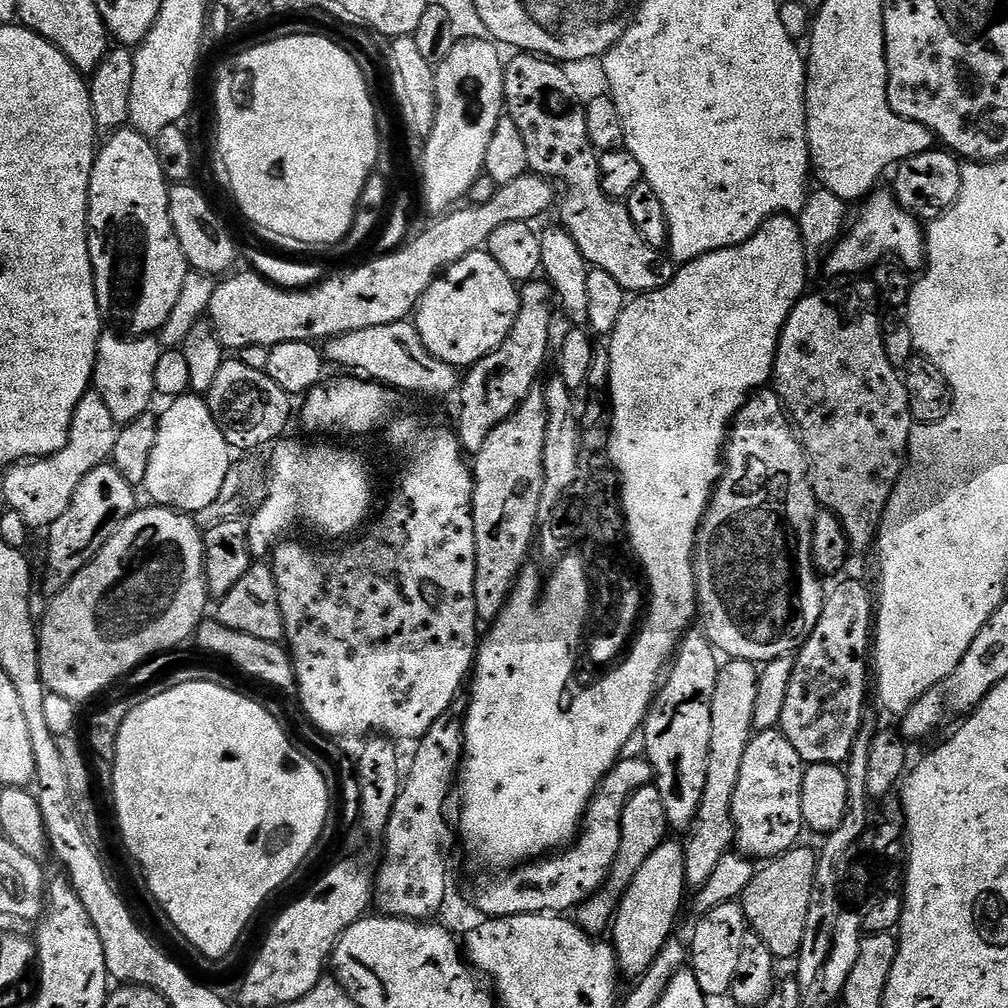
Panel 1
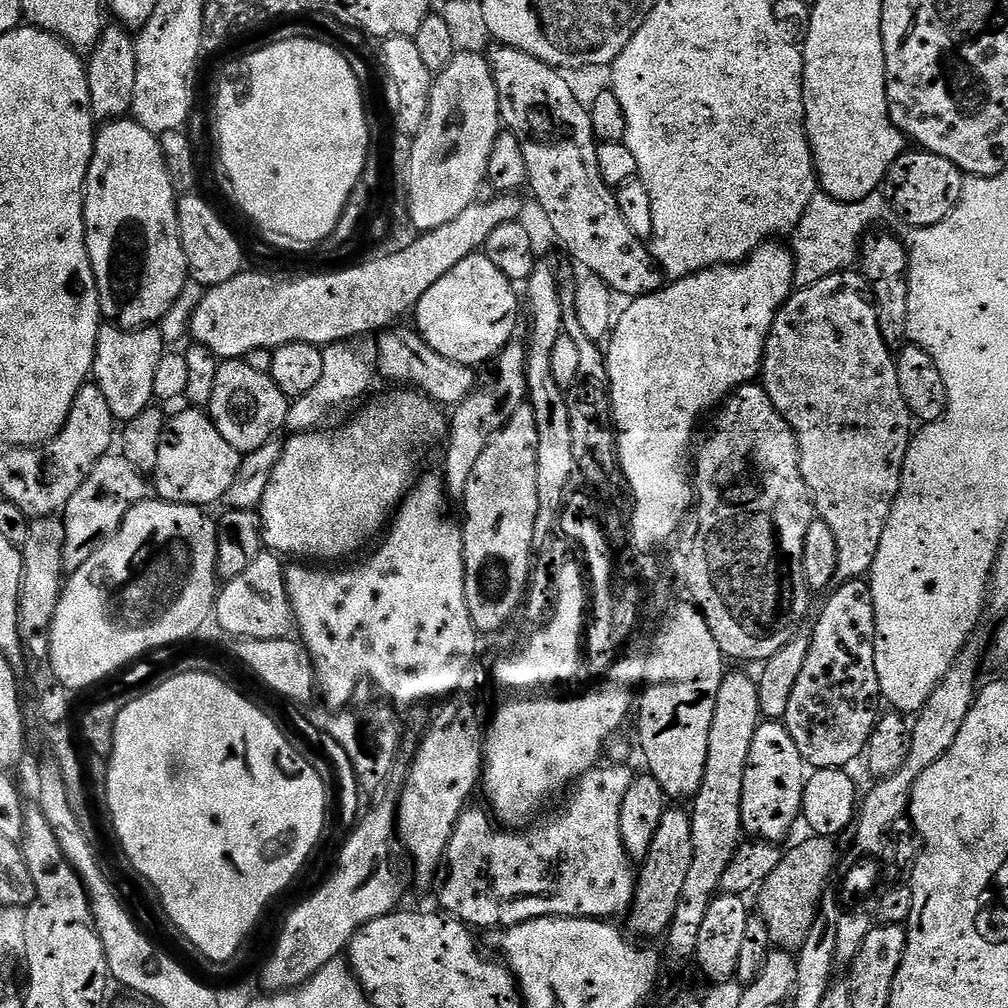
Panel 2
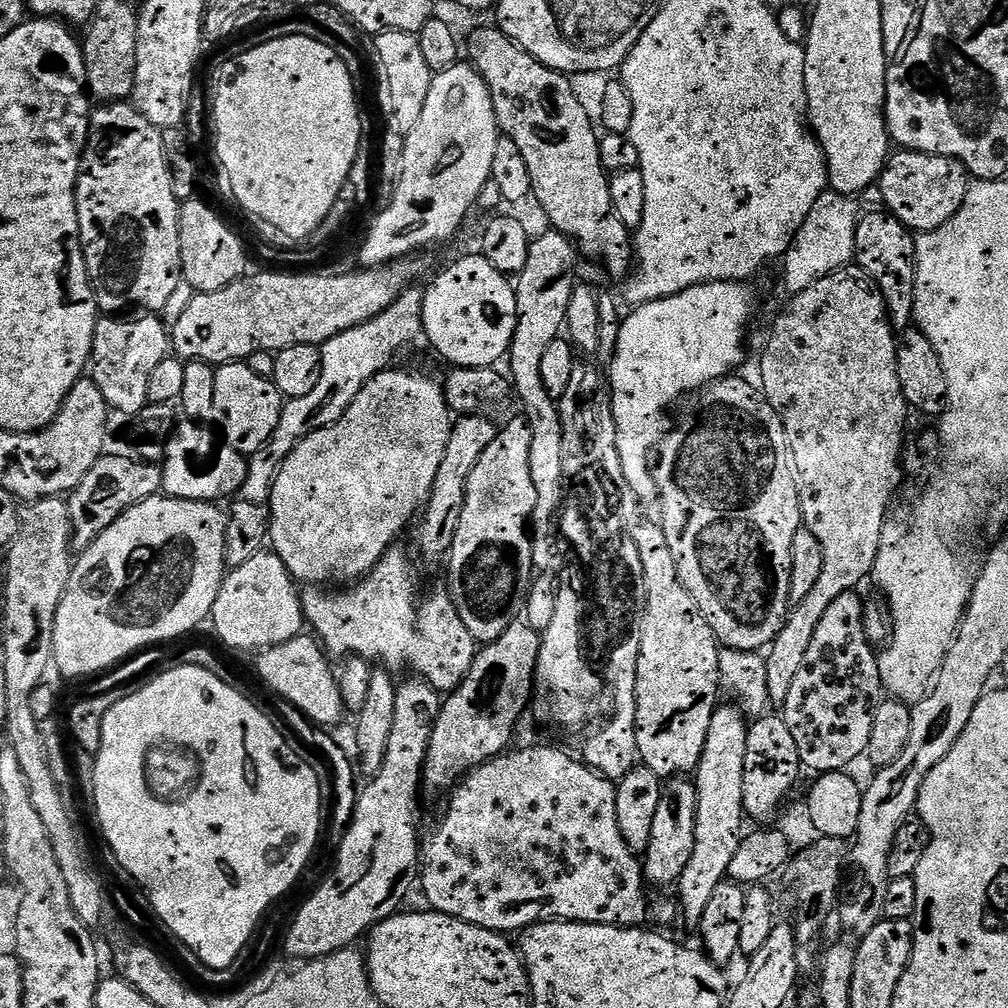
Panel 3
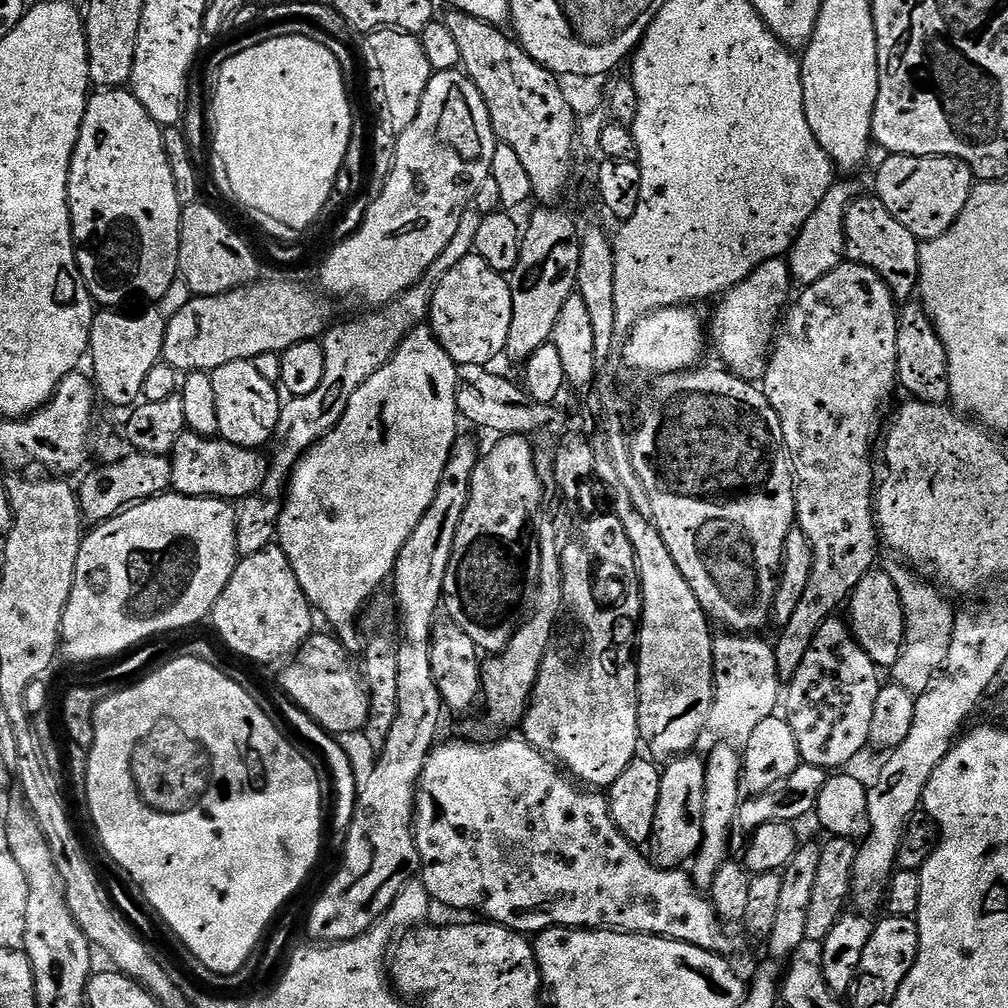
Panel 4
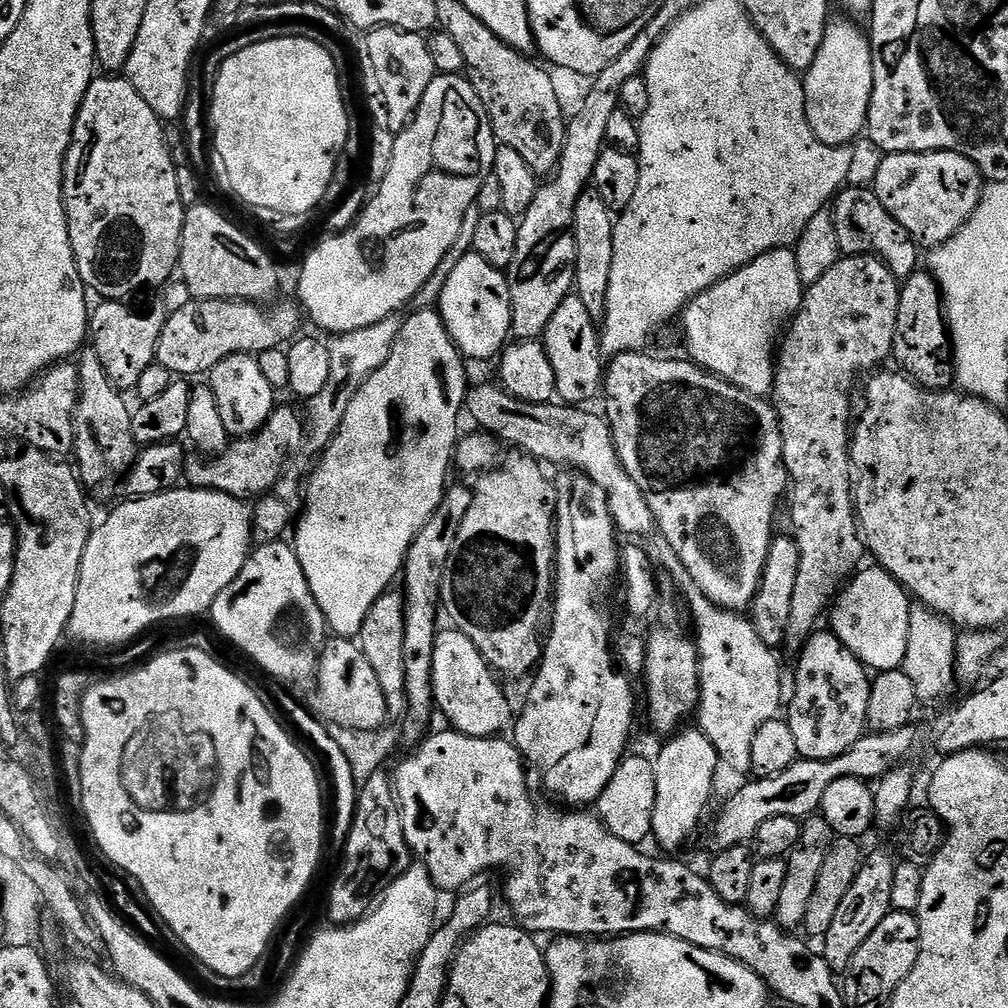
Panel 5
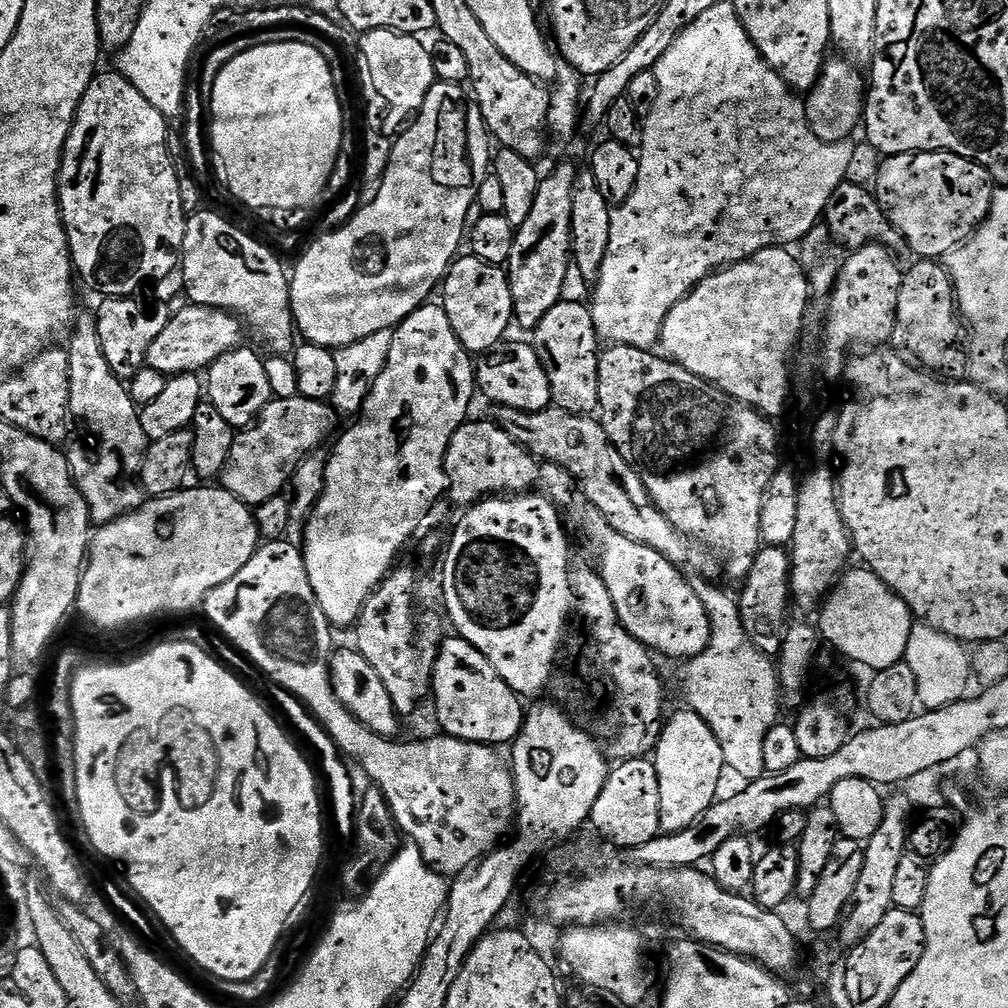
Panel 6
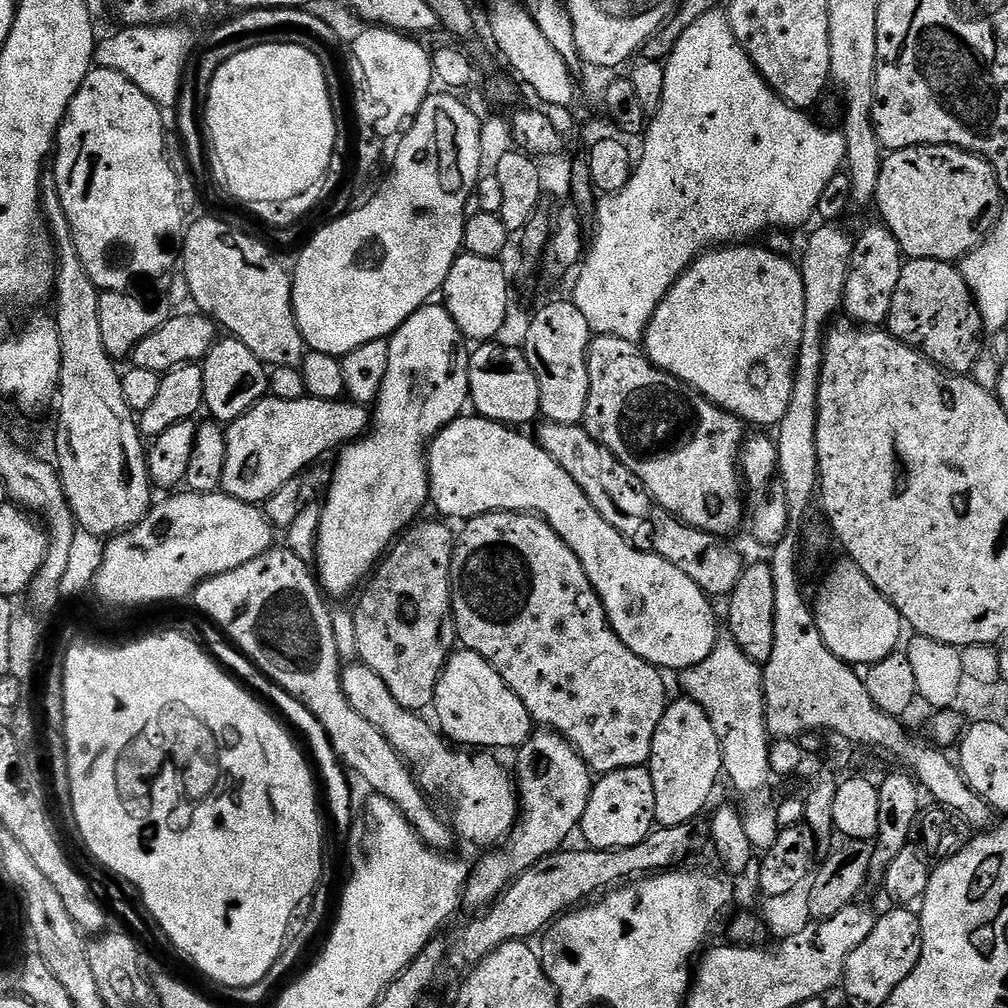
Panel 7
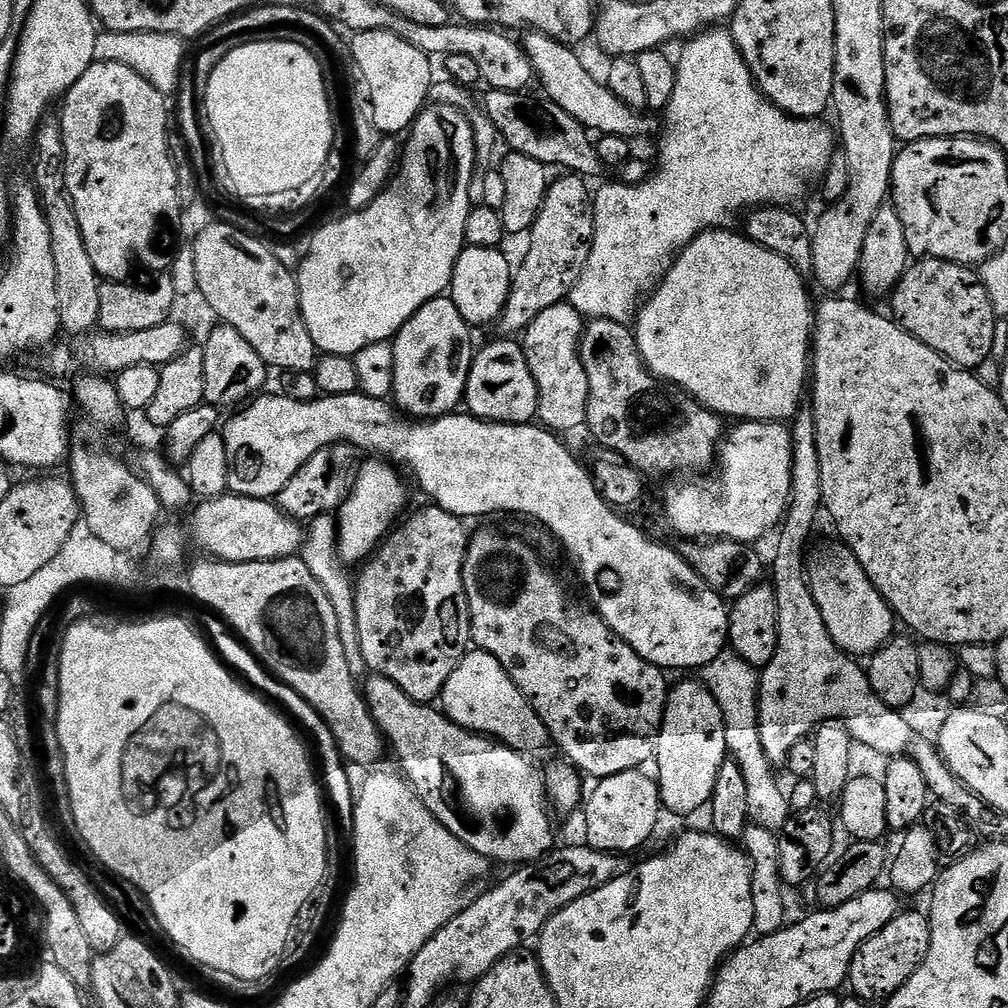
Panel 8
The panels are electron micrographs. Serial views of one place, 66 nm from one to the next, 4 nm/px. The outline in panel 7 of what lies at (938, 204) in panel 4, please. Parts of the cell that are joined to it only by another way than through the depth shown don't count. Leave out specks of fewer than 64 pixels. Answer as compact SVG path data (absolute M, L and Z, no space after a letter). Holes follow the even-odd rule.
M923 144L917 148L889 151L882 160L878 189L879 219L898 238L908 260L947 260L959 262L973 252L1000 221L1005 211L1005 193L1000 191L996 171L982 156L949 144Z

